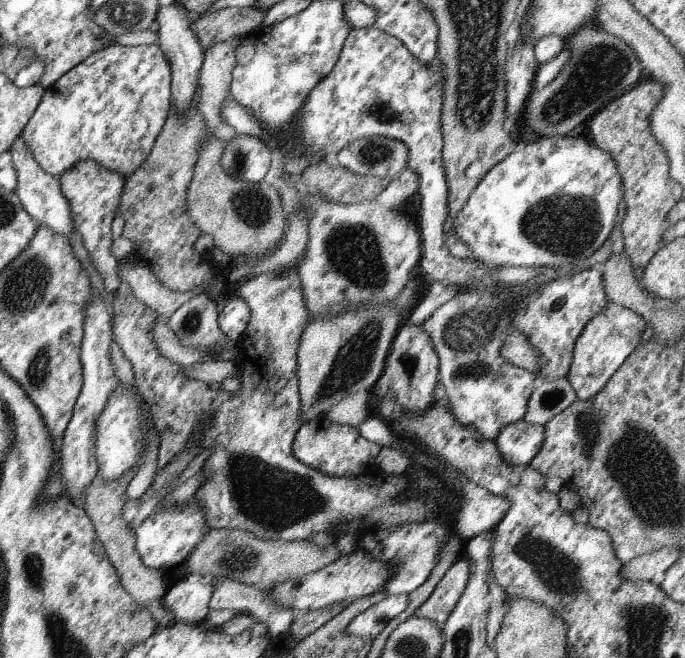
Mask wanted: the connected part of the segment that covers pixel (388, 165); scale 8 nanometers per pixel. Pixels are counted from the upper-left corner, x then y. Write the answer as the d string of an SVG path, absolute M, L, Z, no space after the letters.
M374 136L349 141L334 161L355 174L389 179L406 167L407 157L407 147L401 141Z

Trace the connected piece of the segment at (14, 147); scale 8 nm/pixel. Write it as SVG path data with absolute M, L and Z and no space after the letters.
M17 135L13 139L9 152L16 174L16 187L14 191L21 203L22 209L26 210L27 214L34 218L37 227L41 225L48 226L52 233L68 238L73 224L68 200L63 196L59 179L45 172L37 164L21 135Z

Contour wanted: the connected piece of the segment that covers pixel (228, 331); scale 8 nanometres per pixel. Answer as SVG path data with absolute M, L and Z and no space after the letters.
M241 297L228 299L218 312L217 322L221 332L238 341L249 320L247 303Z

